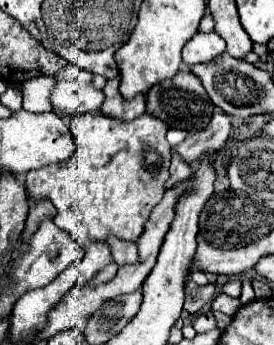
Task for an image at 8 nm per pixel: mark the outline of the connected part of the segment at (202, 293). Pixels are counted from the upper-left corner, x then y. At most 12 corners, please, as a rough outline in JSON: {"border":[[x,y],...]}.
{"border":[[188,280],[184,310],[198,314],[216,298],[214,284]]}

